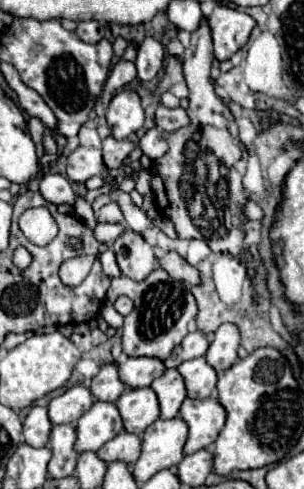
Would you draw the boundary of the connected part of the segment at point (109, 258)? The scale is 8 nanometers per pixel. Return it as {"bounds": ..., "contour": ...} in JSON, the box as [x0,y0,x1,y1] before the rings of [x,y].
{"bounds":[99,247,121,277],"contour":[[[111,247],[99,259],[101,259],[101,265],[103,265],[103,269],[105,269],[105,273],[109,277],[119,277],[121,275],[121,269],[119,269],[119,265],[115,261],[115,253],[113,253]]]}

